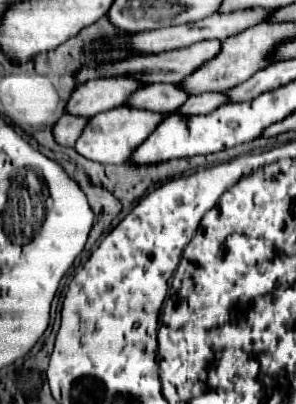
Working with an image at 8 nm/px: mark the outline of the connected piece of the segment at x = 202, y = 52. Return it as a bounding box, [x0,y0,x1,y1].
[77,40,221,84]

